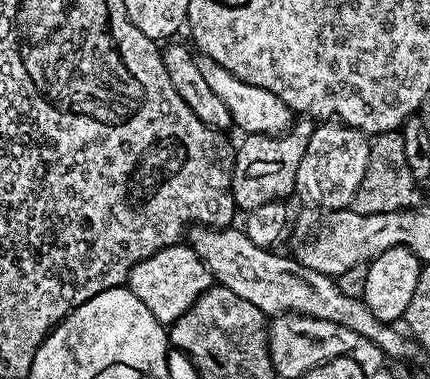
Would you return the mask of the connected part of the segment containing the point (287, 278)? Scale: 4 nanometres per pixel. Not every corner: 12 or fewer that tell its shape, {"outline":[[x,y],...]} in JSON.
{"outline":[[197,225],[188,246],[220,286],[269,317],[338,322],[390,360],[414,344],[334,276]]}

